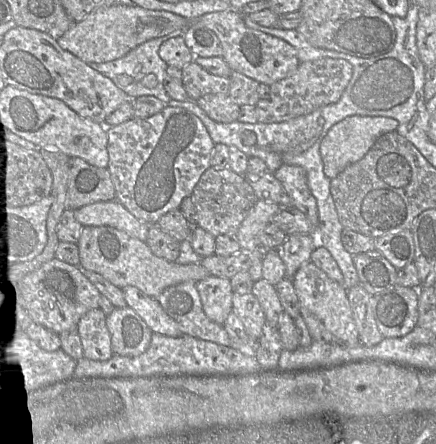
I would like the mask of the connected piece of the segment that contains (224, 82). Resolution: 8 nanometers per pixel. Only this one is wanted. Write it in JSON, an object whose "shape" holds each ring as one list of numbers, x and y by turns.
{"shape":[[194,60,182,70,182,83,189,100,196,102,208,94,228,94,230,77,213,75]]}

